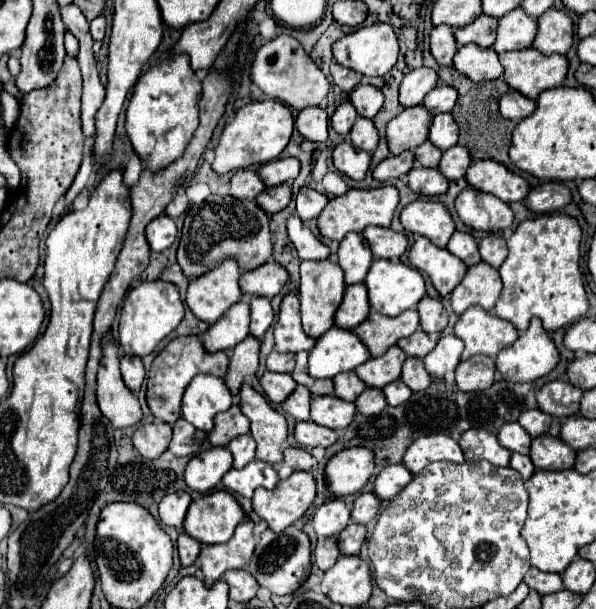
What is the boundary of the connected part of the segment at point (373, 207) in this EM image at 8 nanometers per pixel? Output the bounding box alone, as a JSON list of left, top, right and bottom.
[319,185,399,241]

